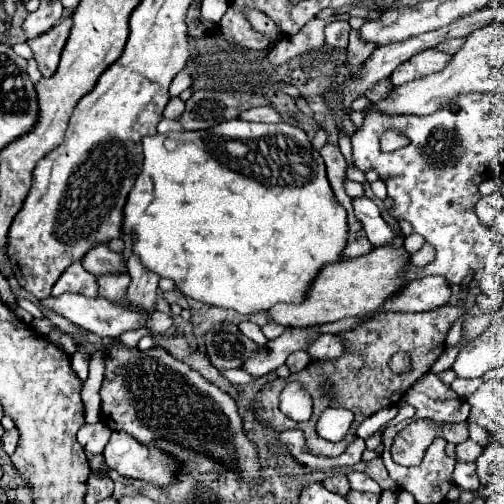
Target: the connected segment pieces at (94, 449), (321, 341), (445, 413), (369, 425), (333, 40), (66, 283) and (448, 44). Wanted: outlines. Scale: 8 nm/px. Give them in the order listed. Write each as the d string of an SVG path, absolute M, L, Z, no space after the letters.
M101 422L85 424L77 434L79 444L91 454L103 454L103 448L109 442L109 436L111 436L111 430L107 426L103 426Z
M329 334L312 341L306 351L313 360L327 360L327 356L339 356L343 348L339 348L339 340L335 340L335 334Z
M433 372L421 376L403 396L405 404L415 408L415 418L427 418L435 426L465 422L469 416L467 402L459 398L451 386L445 386Z
M389 406L389 408L383 408L383 410L379 410L379 412L375 412L373 416L369 416L369 418L365 418L361 424L359 424L359 428L357 428L357 436L359 438L369 438L373 432L377 432L377 430L381 430L391 418L395 418L397 416L397 412L399 412L399 408L397 406Z
M331 22L325 26L325 40L327 44L335 46L335 48L347 48L347 38L349 38L351 26L349 22Z
M79 262L79 264L71 264L71 268L67 268L67 272L63 272L63 276L59 278L59 282L53 288L53 296L73 292L73 294L83 294L83 296L95 298L95 296L99 296L97 290L99 290L97 278L93 274L89 274Z
M449 38L449 40L441 42L441 44L437 46L437 50L443 50L443 52L447 52L447 54L455 54L455 52L463 46L463 42L465 42L465 38Z

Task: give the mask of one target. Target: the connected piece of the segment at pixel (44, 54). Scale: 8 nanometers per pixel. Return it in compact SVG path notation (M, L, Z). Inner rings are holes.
M69 13L69 17L65 20L61 20L55 28L51 28L51 32L45 32L43 36L37 36L35 40L31 40L31 50L35 54L35 62L41 70L41 74L45 78L53 76L55 70L57 70L57 64L59 64L59 58L61 58L61 50L69 38L69 30L72 27L72 14Z

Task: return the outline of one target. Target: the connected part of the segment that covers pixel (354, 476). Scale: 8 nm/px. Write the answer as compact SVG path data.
M351 472L347 478L349 478L353 490L359 490L359 492L375 492L375 494L381 492L379 484L375 480L371 480L365 472Z

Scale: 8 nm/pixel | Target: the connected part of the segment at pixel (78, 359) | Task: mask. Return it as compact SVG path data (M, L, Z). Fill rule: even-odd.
M75 352L73 356L71 356L71 360L73 360L73 370L77 372L77 376L79 376L79 380L81 380L81 384L87 380L87 364L89 364L89 356L85 356L83 352Z

